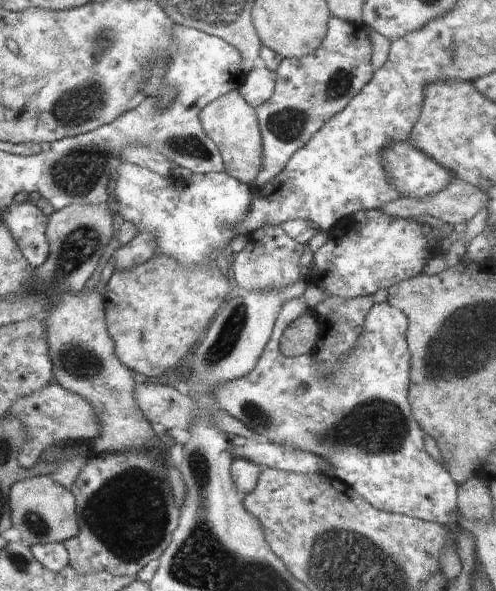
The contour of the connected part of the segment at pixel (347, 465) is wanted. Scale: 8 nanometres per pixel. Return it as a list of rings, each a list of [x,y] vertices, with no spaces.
[[[305,297],[285,301],[279,309],[270,341],[265,345],[255,368],[239,379],[217,385],[211,393],[224,413],[239,419],[257,437],[270,443],[285,443],[305,453],[313,453],[331,463],[333,476],[355,489],[375,509],[410,516],[428,523],[457,528],[461,521],[457,509],[458,487],[447,468],[427,454],[424,433],[413,417],[407,387],[412,364],[406,334],[408,317],[388,302],[374,304],[361,325],[361,341],[341,361],[341,369],[324,369],[312,355],[284,357],[280,340],[285,329],[307,312]]]

